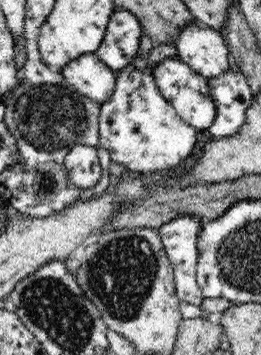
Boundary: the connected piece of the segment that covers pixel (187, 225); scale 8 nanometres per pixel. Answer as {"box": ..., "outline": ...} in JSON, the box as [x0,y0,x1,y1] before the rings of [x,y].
{"box":[157,213,207,307],"outline":[[[179,213],[174,219],[167,220],[166,223],[157,228],[159,241],[162,242],[167,258],[172,262],[177,296],[182,302],[190,303],[197,307],[200,307],[204,298],[197,282],[197,239],[205,221],[207,220],[201,219],[200,216],[194,216],[192,213]]]}

